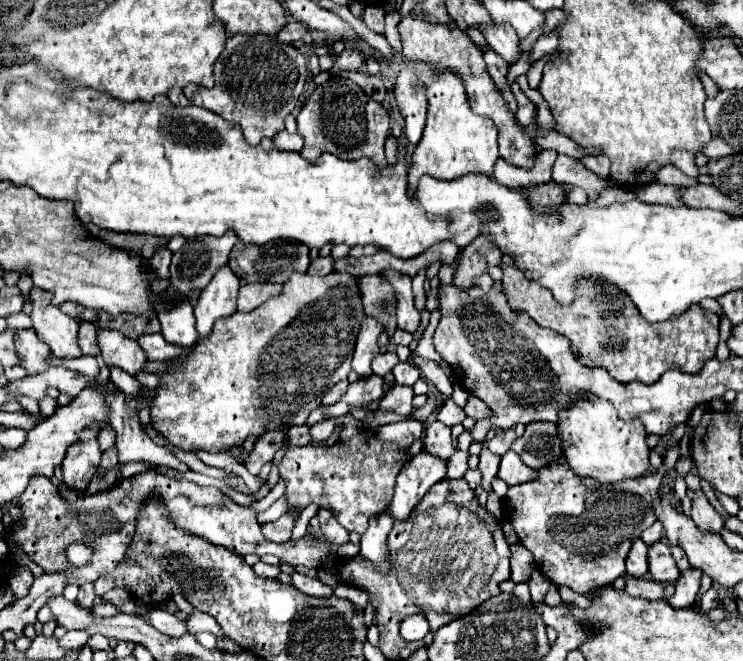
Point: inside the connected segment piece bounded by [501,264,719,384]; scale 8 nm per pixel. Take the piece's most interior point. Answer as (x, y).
(629, 348)

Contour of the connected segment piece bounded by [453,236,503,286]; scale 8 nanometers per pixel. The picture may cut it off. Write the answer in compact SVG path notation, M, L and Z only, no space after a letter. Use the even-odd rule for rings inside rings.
M477 236L469 248L463 250L461 256L461 264L457 268L455 274L455 284L457 286L469 286L473 276L481 276L483 272L487 272L487 266L501 264L501 250L495 246L495 242L489 236Z

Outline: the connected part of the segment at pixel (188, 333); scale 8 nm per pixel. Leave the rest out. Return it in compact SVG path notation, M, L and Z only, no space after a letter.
M177 300L171 304L167 312L159 312L161 334L169 344L177 344L181 348L191 348L199 334L195 330L195 316L193 306L187 300Z

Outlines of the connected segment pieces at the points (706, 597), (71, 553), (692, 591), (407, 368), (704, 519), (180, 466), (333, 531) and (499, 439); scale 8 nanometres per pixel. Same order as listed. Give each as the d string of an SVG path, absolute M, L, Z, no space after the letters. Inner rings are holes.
M709 588L701 598L701 612L709 612L709 610L713 610L717 606L719 606L719 590Z
M69 544L67 548L67 558L73 566L83 566L87 564L87 560L91 560L93 550L87 544Z
M681 574L679 580L675 582L675 594L669 598L669 604L673 608L691 608L699 590L699 580L701 574Z
M399 362L393 368L393 374L395 374L397 384L407 384L407 386L413 386L421 378L421 372L415 366L411 366L409 362Z
M695 494L693 496L693 508L691 508L691 518L693 522L703 528L703 530L713 530L719 532L723 528L723 518L715 512L715 508L709 504L705 494Z
M119 392L111 396L111 420L109 424L117 432L117 448L119 448L119 462L135 462L145 460L151 464L167 466L177 472L187 472L189 466L177 460L167 448L157 446L143 430L139 416L127 408L127 398Z
M319 508L317 516L319 516L319 522L321 522L321 530L325 534L325 540L329 544L339 546L339 544L345 544L349 540L349 532L335 520L335 514L331 510Z
M514 429L505 430L498 433L488 442L488 448L494 454L503 456L510 450L512 443L516 440L517 435Z

